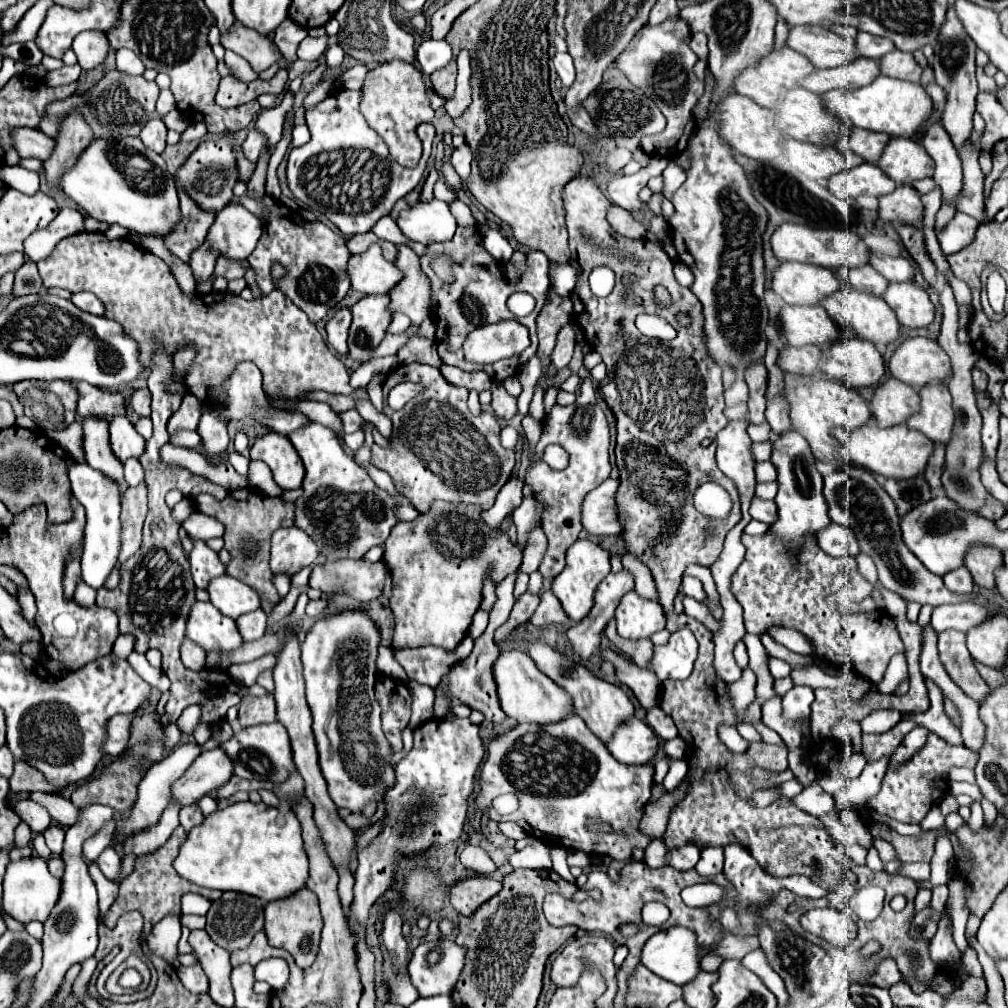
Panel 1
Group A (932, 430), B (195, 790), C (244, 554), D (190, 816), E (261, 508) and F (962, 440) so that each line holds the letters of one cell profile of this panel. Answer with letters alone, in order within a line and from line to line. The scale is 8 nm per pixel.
A
B
C E
D
F

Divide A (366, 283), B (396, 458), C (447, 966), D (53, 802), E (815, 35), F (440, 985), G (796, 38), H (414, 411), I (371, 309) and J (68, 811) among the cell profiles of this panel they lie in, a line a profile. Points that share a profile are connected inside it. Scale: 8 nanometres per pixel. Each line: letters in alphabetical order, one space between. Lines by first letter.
A
B H
C F
D J
E G
I

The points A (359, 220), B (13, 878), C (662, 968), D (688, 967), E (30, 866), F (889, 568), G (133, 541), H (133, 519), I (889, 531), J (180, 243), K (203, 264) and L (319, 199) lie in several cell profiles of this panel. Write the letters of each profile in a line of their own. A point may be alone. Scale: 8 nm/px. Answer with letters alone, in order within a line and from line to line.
A L
B E
C D
F I
G H
J
K

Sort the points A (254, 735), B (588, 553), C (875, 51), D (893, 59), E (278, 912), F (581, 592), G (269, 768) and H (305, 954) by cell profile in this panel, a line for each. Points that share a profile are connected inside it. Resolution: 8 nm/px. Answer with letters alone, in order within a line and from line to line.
A G
B F
C
D
E H

